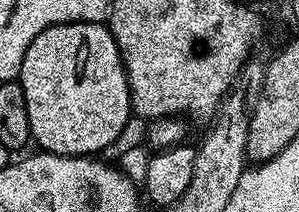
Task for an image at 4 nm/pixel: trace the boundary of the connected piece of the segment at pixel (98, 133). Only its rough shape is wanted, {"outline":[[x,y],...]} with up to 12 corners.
{"outline":[[55,25],[22,59],[32,141],[96,155],[132,113],[112,32]]}

